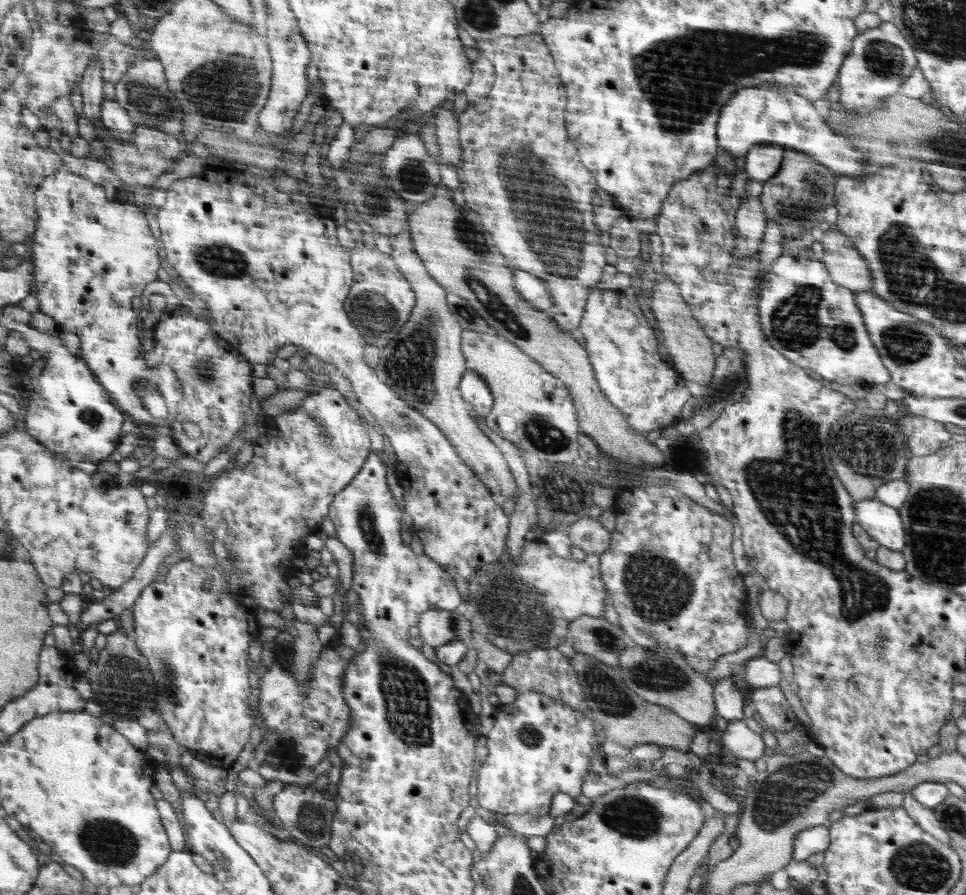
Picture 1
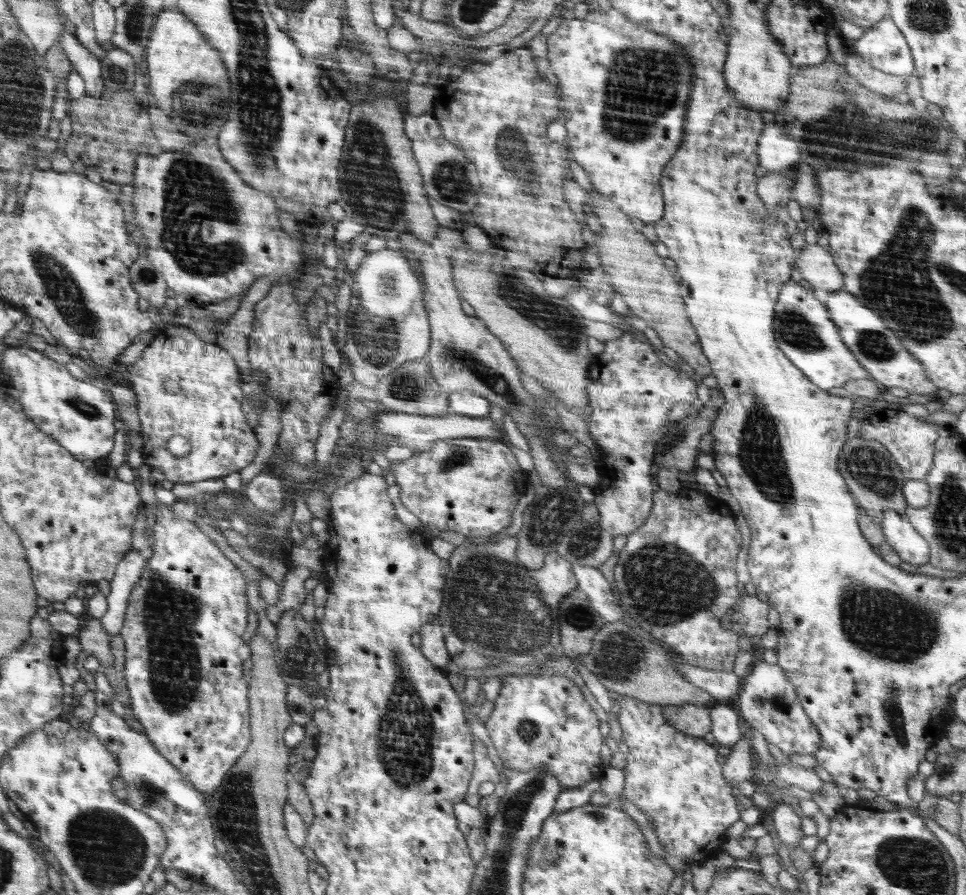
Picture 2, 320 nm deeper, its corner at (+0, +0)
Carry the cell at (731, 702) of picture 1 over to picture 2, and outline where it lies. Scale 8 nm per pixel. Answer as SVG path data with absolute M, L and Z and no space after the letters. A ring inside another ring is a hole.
M722 702L710 711L710 716L713 716L712 736L722 747L732 748L745 737L739 726L742 718L736 711Z

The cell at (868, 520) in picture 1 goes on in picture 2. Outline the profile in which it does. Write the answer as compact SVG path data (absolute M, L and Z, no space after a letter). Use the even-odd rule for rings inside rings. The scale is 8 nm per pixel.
M894 510L883 512L878 520L887 543L908 564L922 566L929 562L930 549L926 539L912 526L906 514L898 514Z

